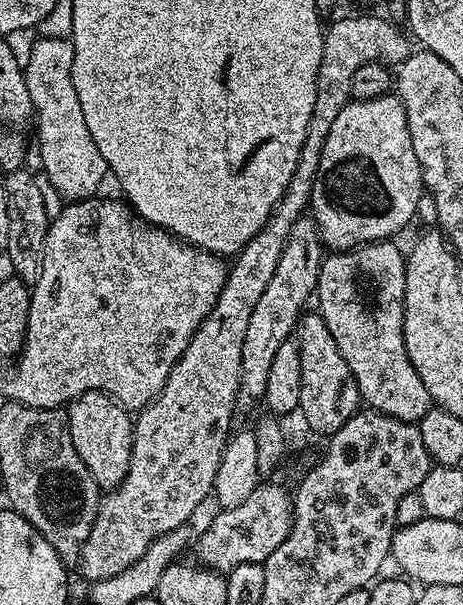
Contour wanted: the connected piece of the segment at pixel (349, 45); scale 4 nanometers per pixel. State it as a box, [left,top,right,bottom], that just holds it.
[78,17,409,583]

